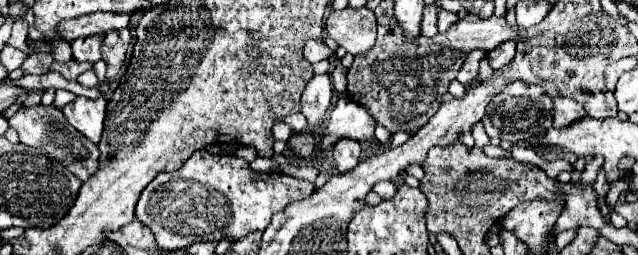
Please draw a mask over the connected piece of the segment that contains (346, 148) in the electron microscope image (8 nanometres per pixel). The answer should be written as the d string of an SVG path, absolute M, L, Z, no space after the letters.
M341 139L335 143L333 147L333 157L337 163L337 169L341 173L353 169L359 163L359 155L361 155L361 145L357 141L349 141L349 139Z

